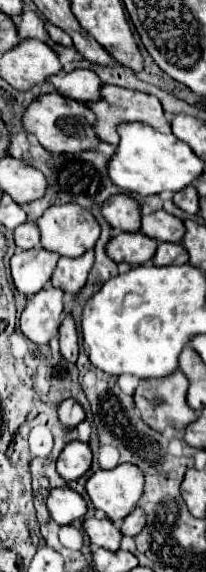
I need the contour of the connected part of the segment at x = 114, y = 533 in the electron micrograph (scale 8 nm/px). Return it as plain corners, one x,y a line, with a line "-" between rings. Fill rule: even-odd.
108,518
84,520
84,530
90,538
90,544
106,548
106,550
118,550
120,548
122,534
112,520
108,520

